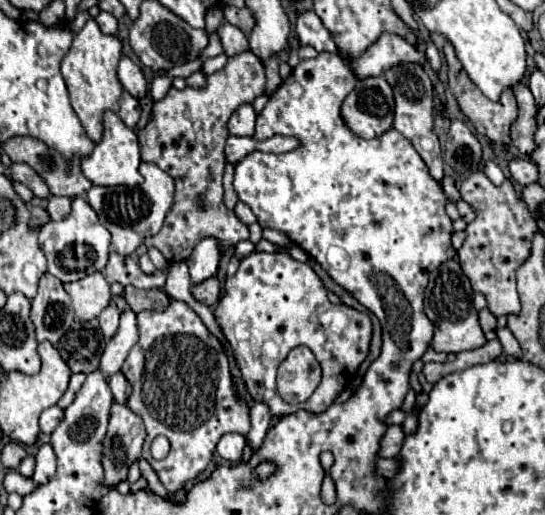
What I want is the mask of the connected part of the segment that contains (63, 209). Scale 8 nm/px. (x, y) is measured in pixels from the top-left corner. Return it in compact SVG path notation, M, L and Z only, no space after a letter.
M53 196L53 198L47 202L45 210L49 212L49 216L51 216L53 220L63 220L63 218L67 218L69 212L71 212L71 202L73 202L73 198Z

